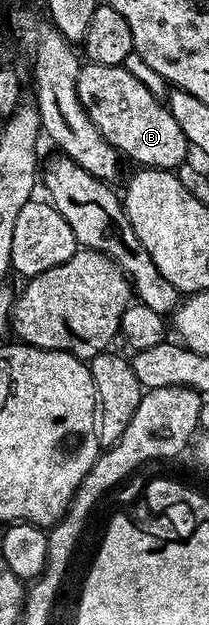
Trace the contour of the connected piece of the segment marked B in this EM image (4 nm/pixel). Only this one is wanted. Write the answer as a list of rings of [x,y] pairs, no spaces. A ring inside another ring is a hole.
[[[90,62],[78,72],[78,95],[86,115],[96,128],[118,149],[123,159],[131,158],[139,167],[174,170],[187,161],[188,143],[169,105],[157,98],[132,72],[121,66]]]

